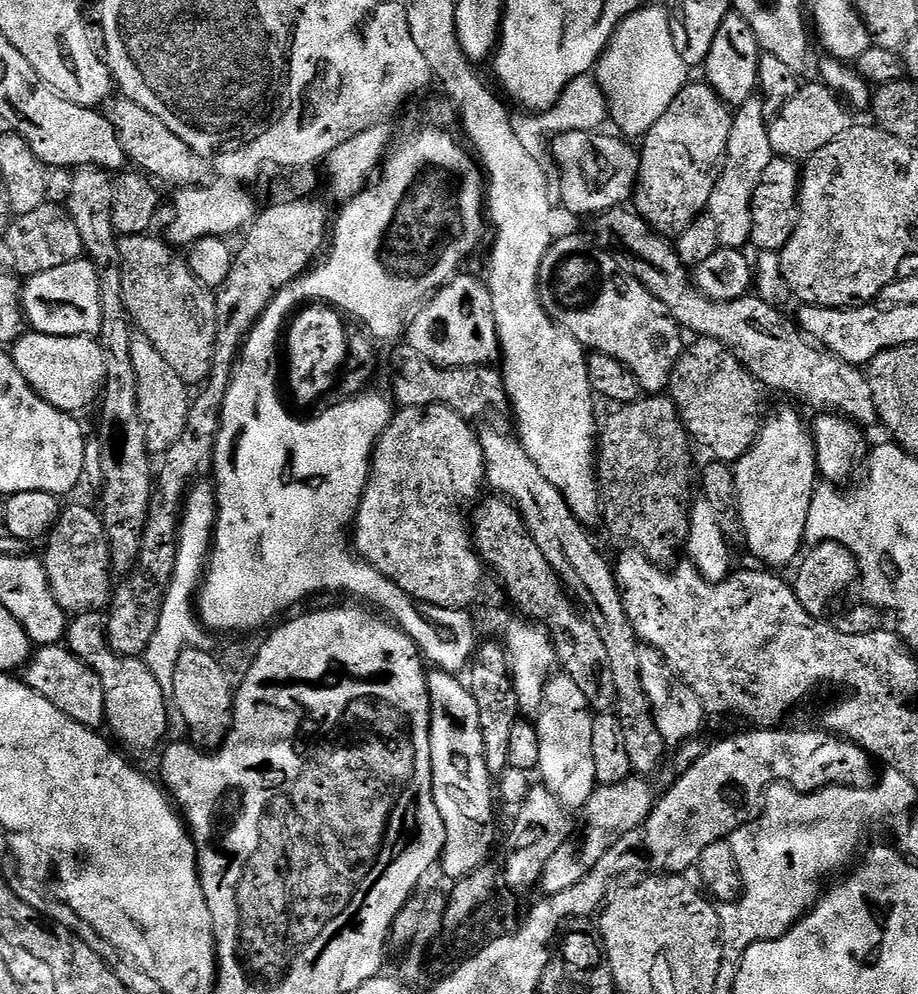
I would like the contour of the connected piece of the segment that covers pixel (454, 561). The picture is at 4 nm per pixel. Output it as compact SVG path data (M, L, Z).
M431 404L429 408L401 407L388 421L386 430L380 435L380 440L372 450L372 462L366 482L366 490L360 499L354 521L354 551L356 555L370 566L374 566L374 570L378 570L389 585L391 583L397 584L405 592L405 597L412 597L434 606L467 609L482 583L482 575L480 576L482 561L475 544L472 542L470 509L481 499L480 487L483 489L486 484L484 470L484 455L482 454L480 438L477 429L469 421L464 420L454 410L450 410L441 404Z

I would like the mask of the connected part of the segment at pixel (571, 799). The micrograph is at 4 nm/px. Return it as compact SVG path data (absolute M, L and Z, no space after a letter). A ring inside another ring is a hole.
M563 674L553 675L544 691L544 705L535 721L540 743L538 776L550 794L567 810L579 810L598 787L594 774L594 746L590 746L594 738L593 715L586 694L578 690L574 681Z

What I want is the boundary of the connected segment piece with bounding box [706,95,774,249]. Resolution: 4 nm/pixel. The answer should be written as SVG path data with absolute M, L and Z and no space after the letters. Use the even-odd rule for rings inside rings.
M759 95L752 96L745 104L739 105L732 117L724 167L720 170L714 194L710 194L710 202L706 209L707 215L712 216L718 226L718 238L723 247L743 249L751 241L754 190L758 190L758 182L762 182L762 173L774 158L768 133L769 123L770 117L764 113L764 102Z

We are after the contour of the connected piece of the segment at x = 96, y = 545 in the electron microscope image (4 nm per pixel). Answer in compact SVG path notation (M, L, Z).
M72 504L61 511L55 525L46 536L48 549L42 553L46 578L50 582L50 590L64 611L69 614L99 612L107 609L114 589L114 573L112 571L112 555L108 545L108 535L104 529L104 521L97 509L87 508L84 504Z

